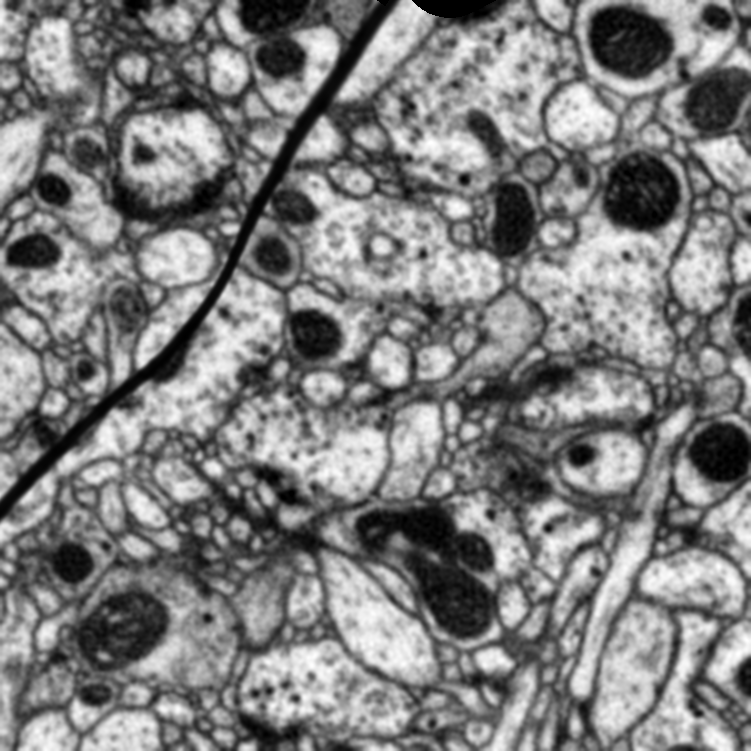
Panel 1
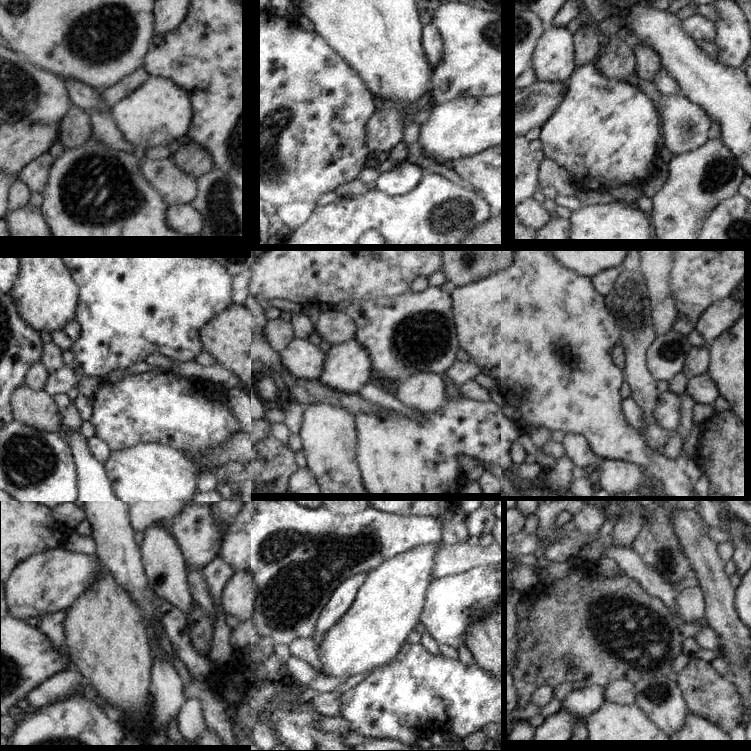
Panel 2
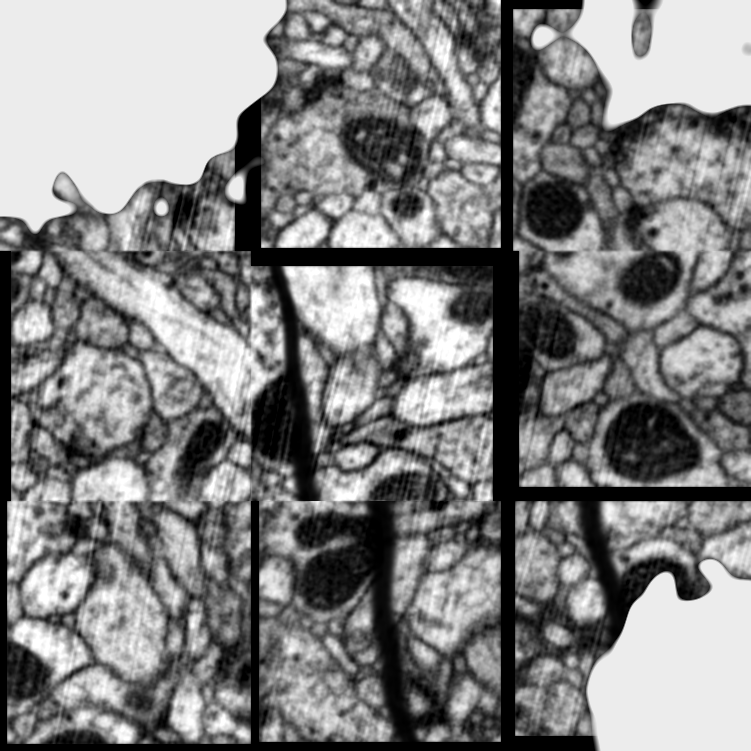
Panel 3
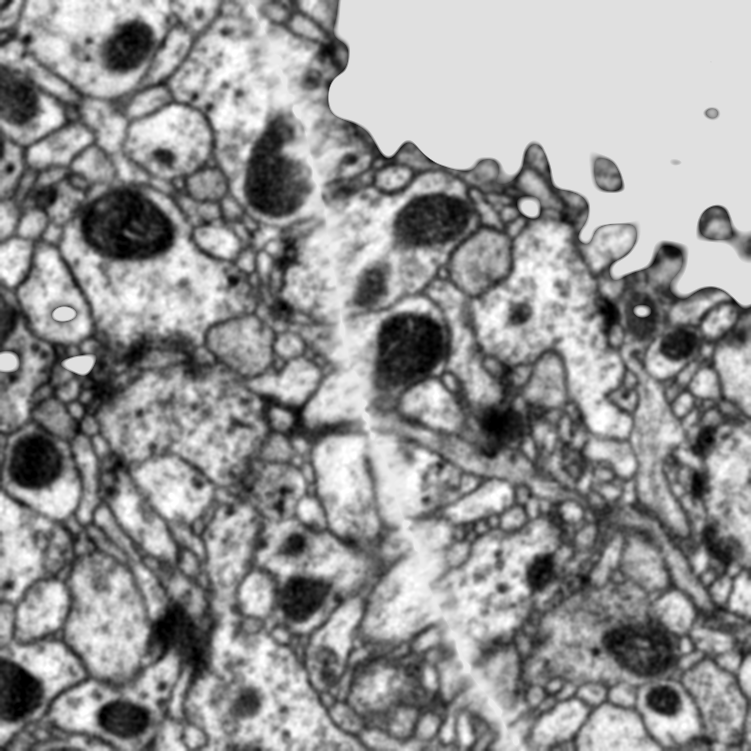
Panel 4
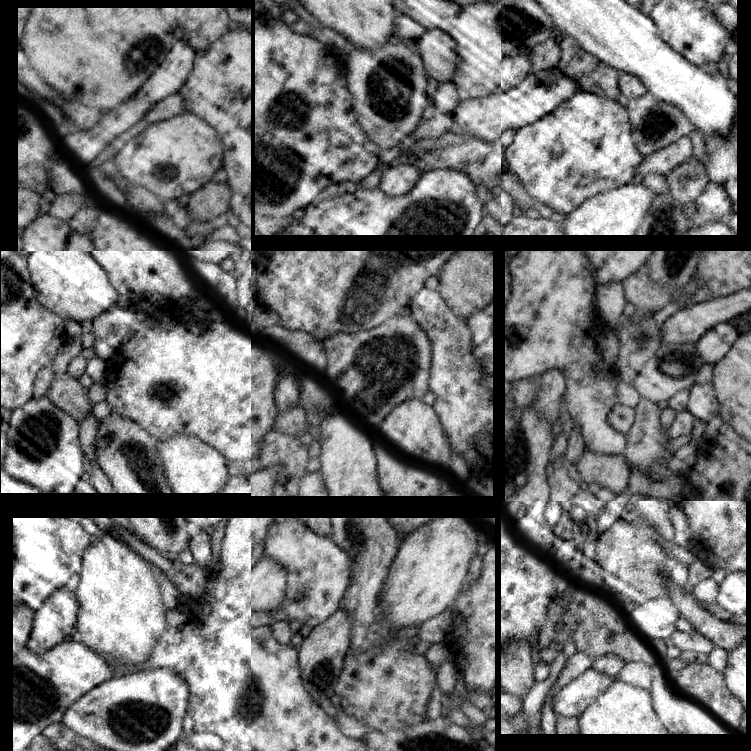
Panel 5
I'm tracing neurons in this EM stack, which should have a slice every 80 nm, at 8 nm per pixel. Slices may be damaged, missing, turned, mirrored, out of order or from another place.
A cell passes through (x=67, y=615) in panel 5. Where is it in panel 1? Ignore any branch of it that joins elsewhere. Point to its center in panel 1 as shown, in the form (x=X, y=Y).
(x=693, y=578)

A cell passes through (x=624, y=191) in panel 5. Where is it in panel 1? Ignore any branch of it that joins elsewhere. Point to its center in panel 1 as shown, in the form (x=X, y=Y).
(x=178, y=257)

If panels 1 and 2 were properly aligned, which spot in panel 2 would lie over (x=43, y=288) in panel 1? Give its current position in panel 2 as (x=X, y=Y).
(x=708, y=277)

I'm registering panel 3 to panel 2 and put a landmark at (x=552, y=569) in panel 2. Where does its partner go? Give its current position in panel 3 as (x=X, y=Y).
(x=290, y=80)

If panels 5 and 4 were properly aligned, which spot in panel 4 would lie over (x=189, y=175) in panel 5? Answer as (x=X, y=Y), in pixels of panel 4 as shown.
(x=188, y=161)

